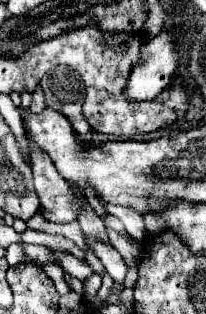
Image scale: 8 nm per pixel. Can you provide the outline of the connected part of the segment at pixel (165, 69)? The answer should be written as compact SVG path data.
M162 32L160 36L144 42L140 46L140 58L132 66L122 96L134 102L154 100L170 86L170 76L174 74L178 60L180 56L174 52L172 34Z

